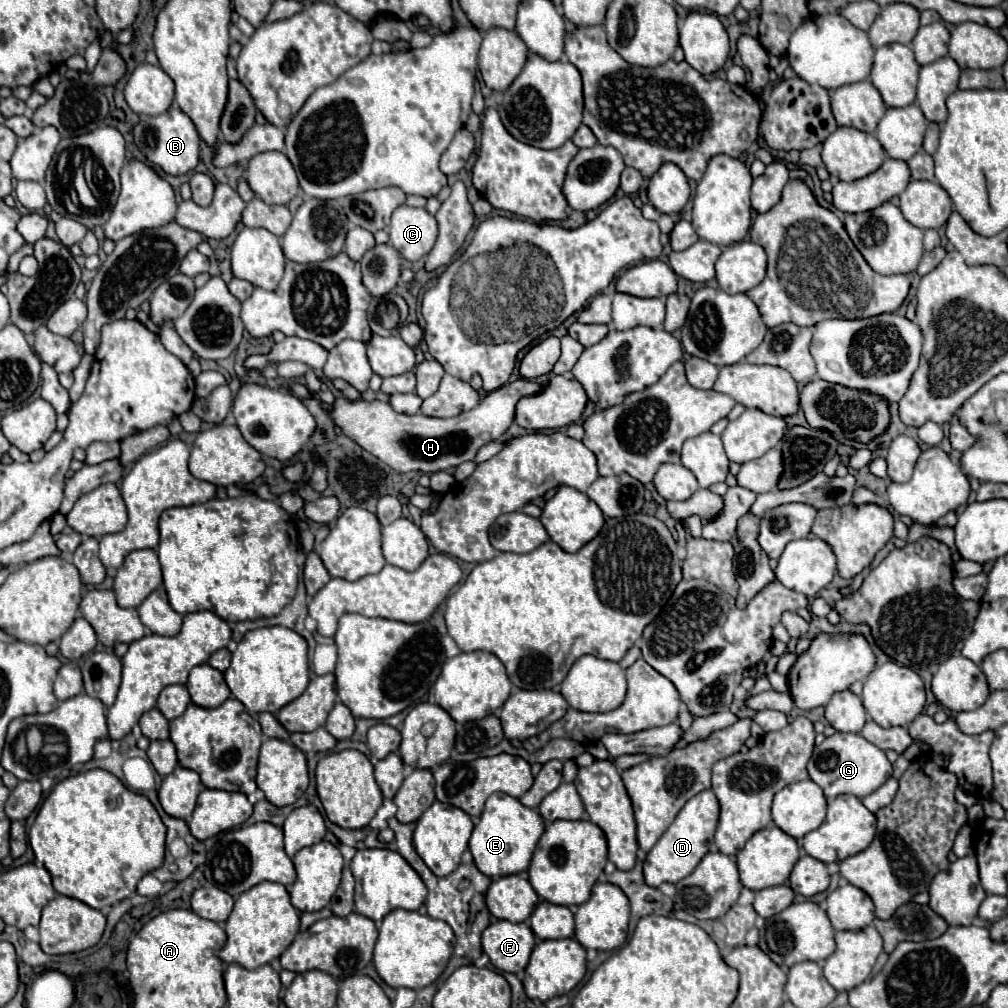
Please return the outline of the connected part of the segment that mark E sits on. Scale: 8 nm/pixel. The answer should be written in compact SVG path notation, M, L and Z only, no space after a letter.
M494 792L484 806L480 822L474 826L470 836L470 852L474 856L474 864L486 876L510 876L516 872L526 872L534 854L534 848L544 832L542 816L520 804L520 800L504 794Z

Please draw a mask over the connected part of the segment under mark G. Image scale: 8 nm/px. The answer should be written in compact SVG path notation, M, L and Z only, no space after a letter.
M836 732L834 736L826 738L820 746L814 748L814 754L808 762L808 774L810 780L822 788L828 800L840 794L852 794L856 798L864 798L874 790L878 790L892 776L892 764L888 762L886 754L878 746L870 744L866 738L858 734Z

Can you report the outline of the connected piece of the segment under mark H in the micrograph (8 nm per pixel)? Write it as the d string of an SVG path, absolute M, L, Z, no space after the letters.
M514 380L510 384L504 384L502 388L486 394L480 404L468 412L462 412L454 418L432 418L424 414L398 414L388 402L350 402L350 400L336 400L334 406L326 406L330 418L342 428L346 436L350 436L354 442L358 442L364 450L372 452L376 458L386 462L390 468L398 472L410 472L410 470L422 470L426 474L438 472L438 470L450 470L462 462L474 460L476 452L488 444L488 440L500 438L516 416L516 404L524 396L536 396L544 384L532 382L532 380Z

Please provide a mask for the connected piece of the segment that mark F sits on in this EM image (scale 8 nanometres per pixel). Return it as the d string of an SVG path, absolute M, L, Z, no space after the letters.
M498 920L494 924L490 924L484 932L482 932L482 950L488 954L490 962L494 968L502 970L502 972L512 972L512 974L520 974L528 960L530 960L530 954L532 954L532 948L534 948L534 934L532 930L520 922L520 924L512 924L508 920Z

